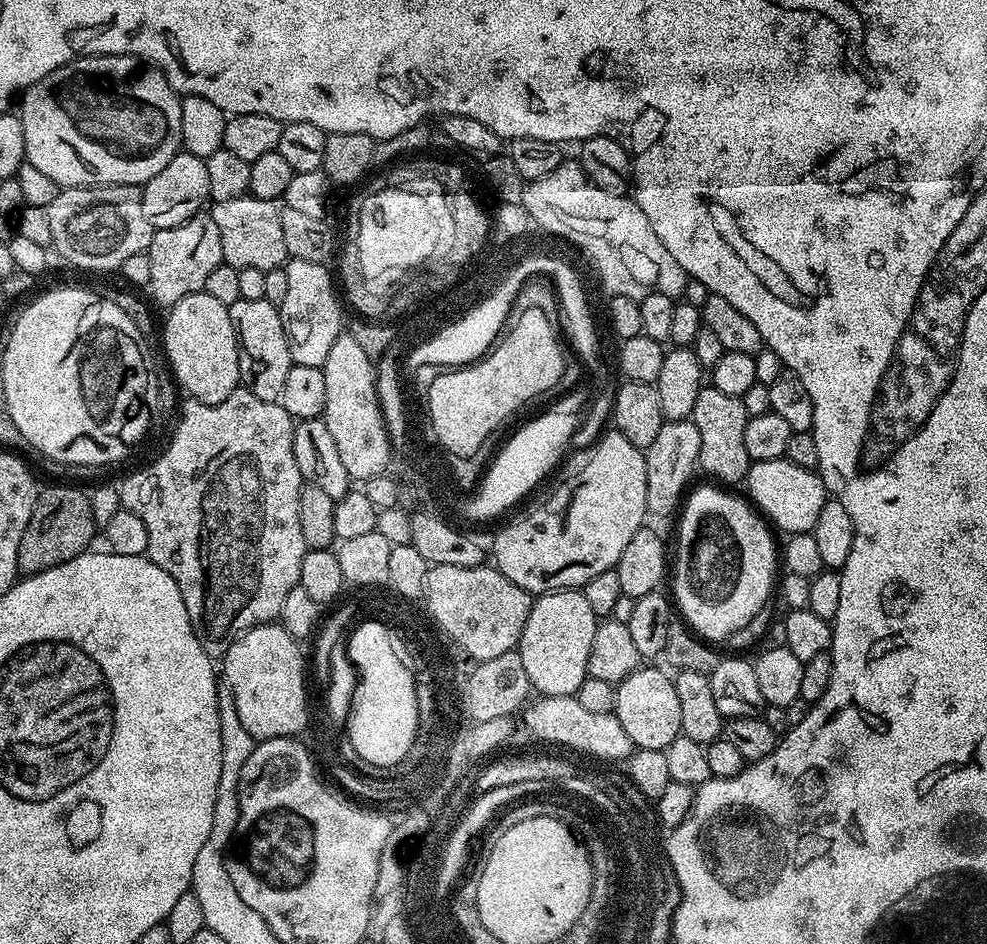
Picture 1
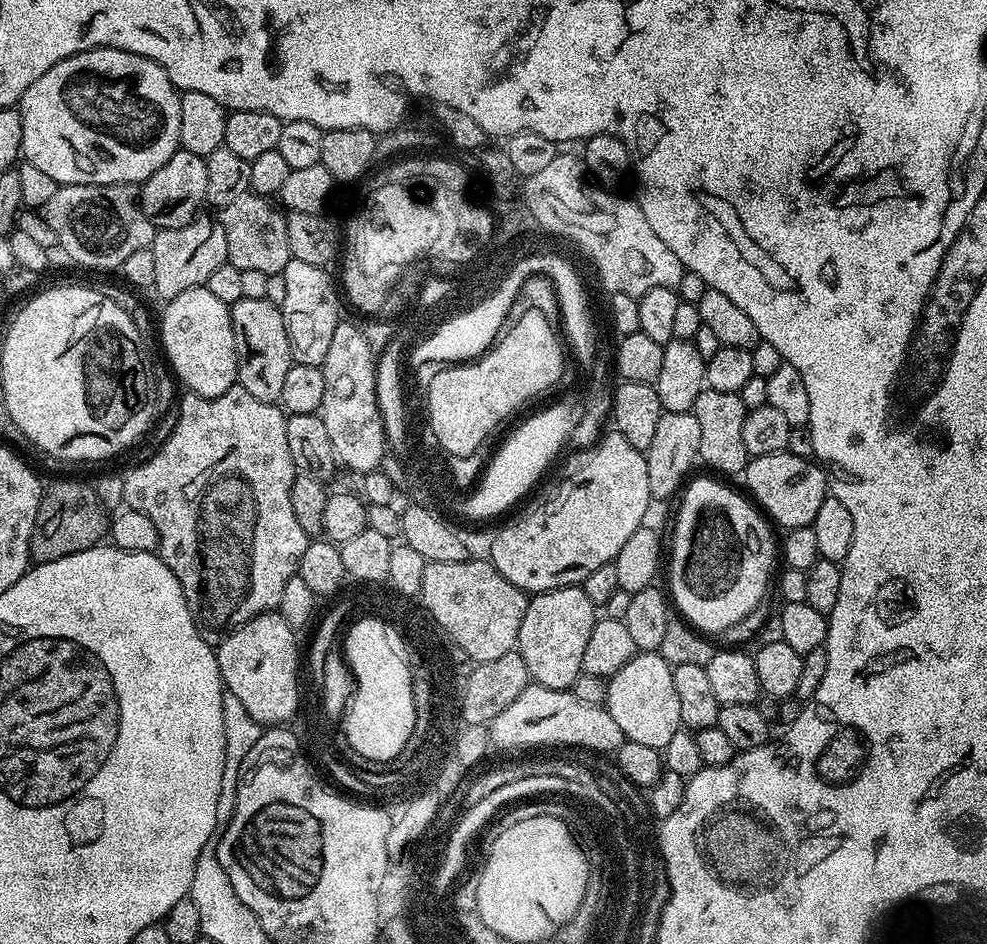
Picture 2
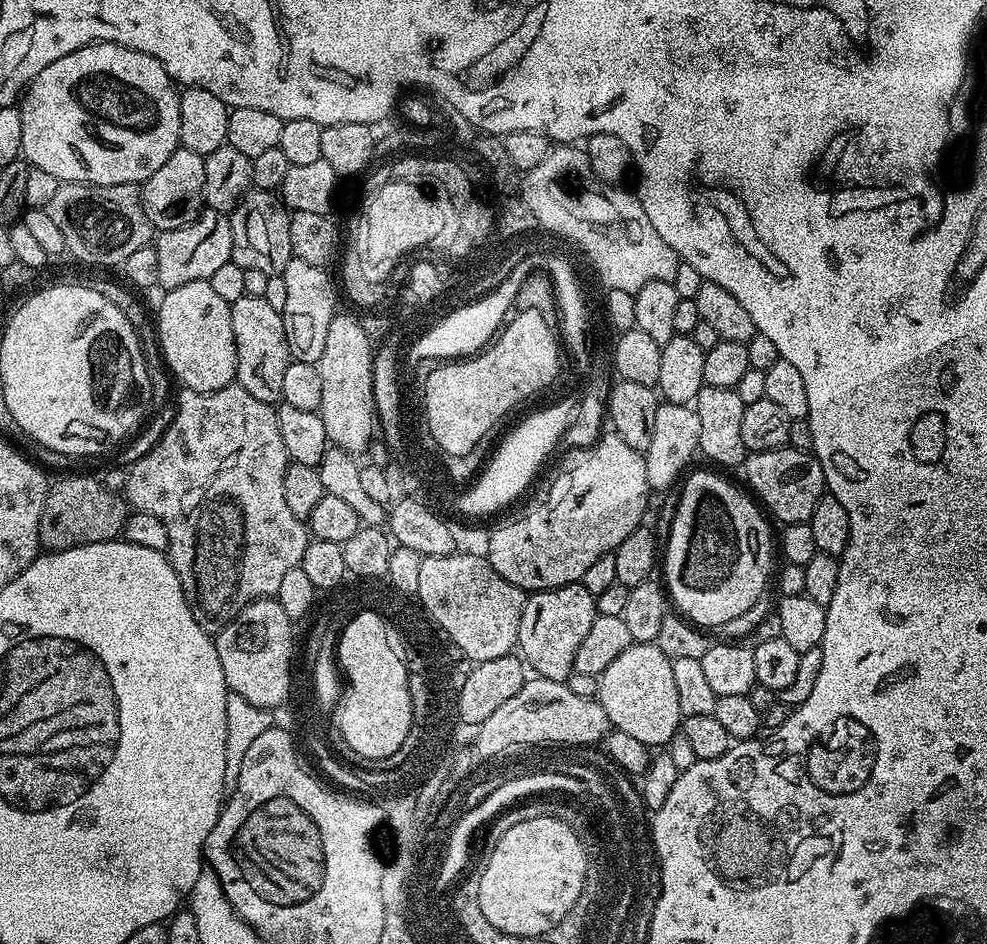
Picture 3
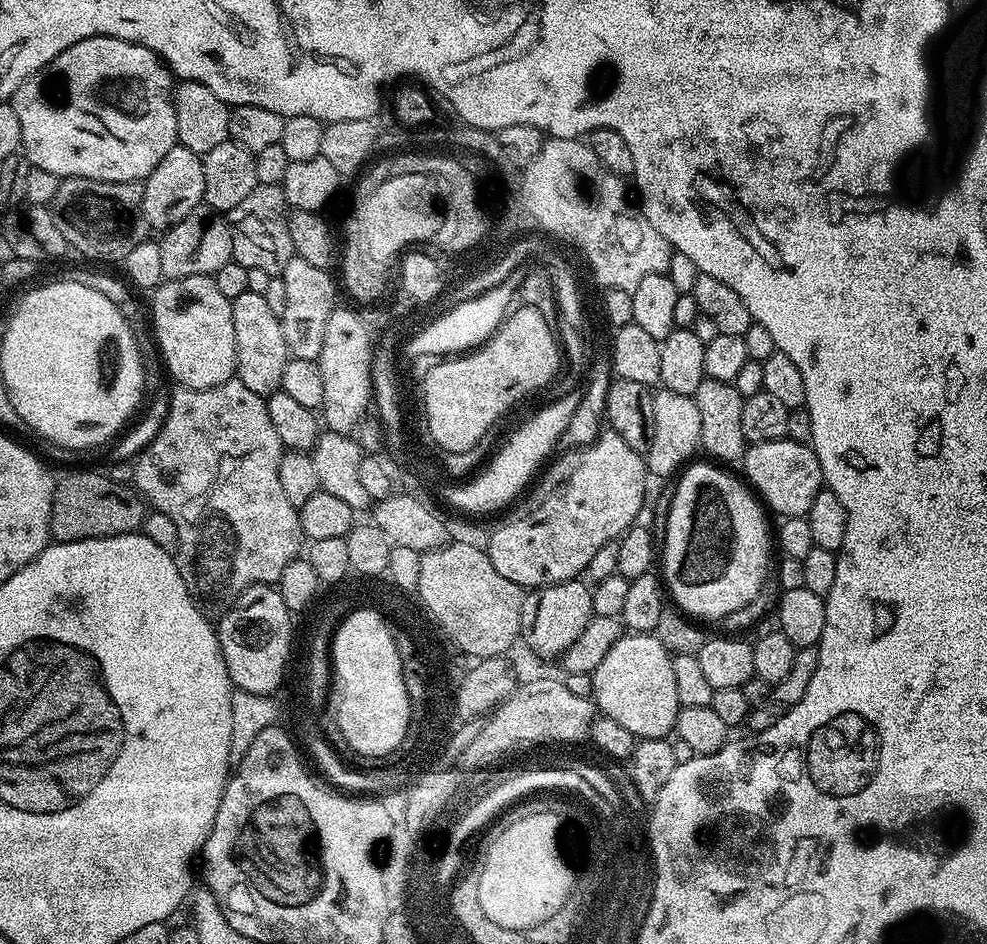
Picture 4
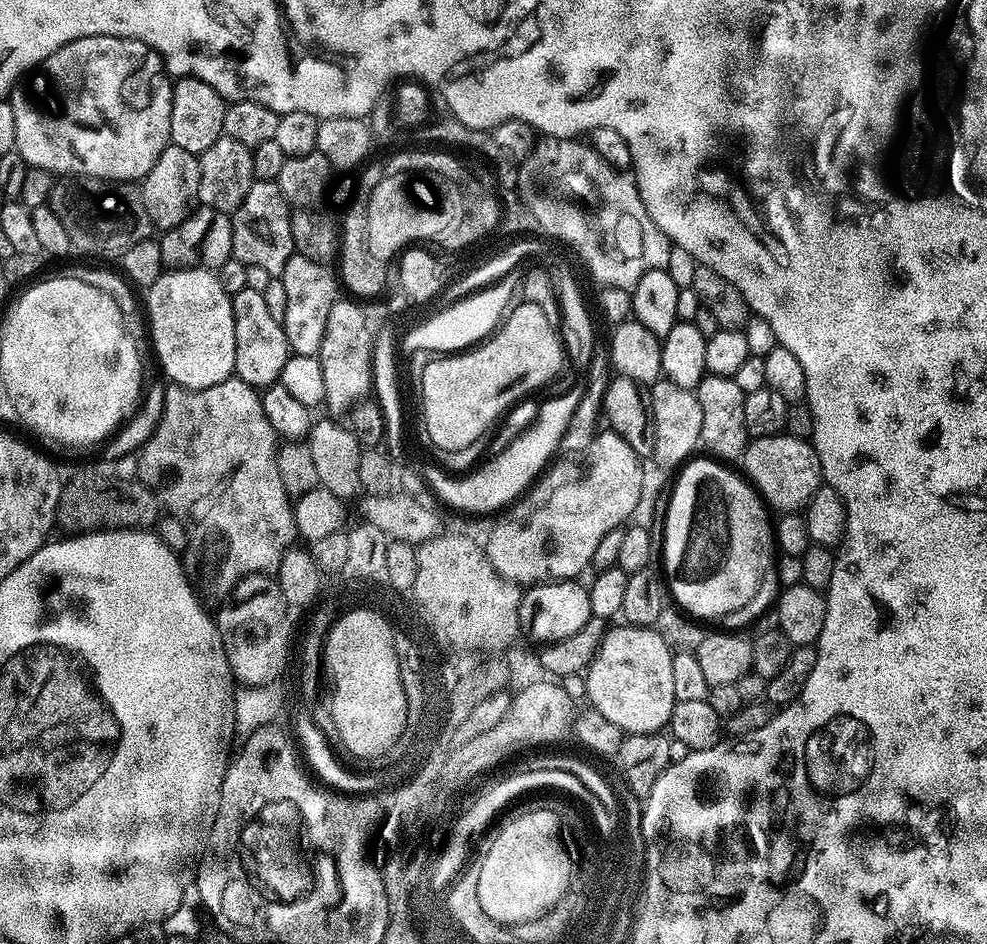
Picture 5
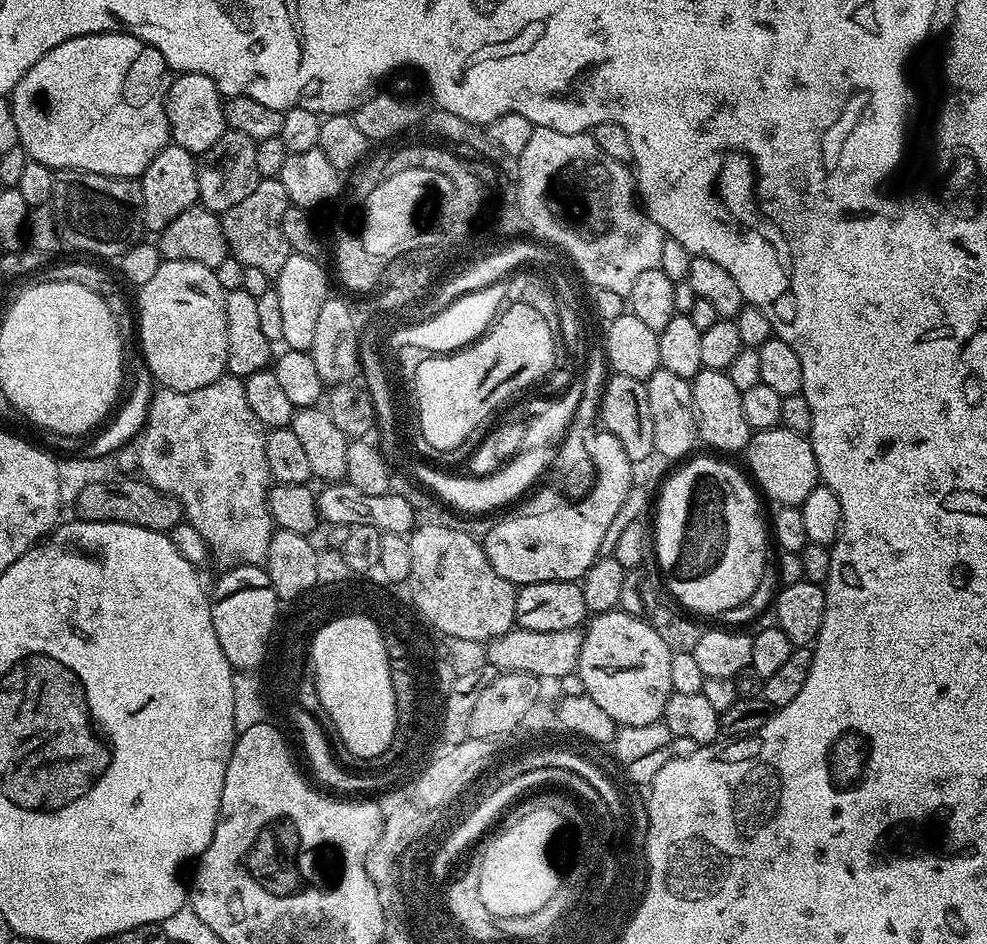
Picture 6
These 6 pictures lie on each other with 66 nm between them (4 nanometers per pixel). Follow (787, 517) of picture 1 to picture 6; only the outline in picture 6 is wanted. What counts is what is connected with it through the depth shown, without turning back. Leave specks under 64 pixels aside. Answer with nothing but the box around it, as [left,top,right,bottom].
[746,428,821,506]

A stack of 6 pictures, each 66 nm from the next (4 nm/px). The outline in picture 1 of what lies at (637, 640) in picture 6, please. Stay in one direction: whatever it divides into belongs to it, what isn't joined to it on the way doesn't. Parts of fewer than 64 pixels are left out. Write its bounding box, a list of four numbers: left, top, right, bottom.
[614,666,682,750]

